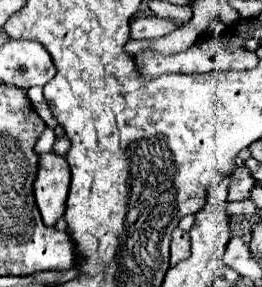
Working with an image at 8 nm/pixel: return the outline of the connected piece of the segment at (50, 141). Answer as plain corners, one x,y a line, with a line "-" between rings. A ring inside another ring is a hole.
46,128
44,134
38,138
36,142
36,152
38,154
46,154
46,152
52,152
52,146
54,146
54,140
56,140
56,134
52,128

